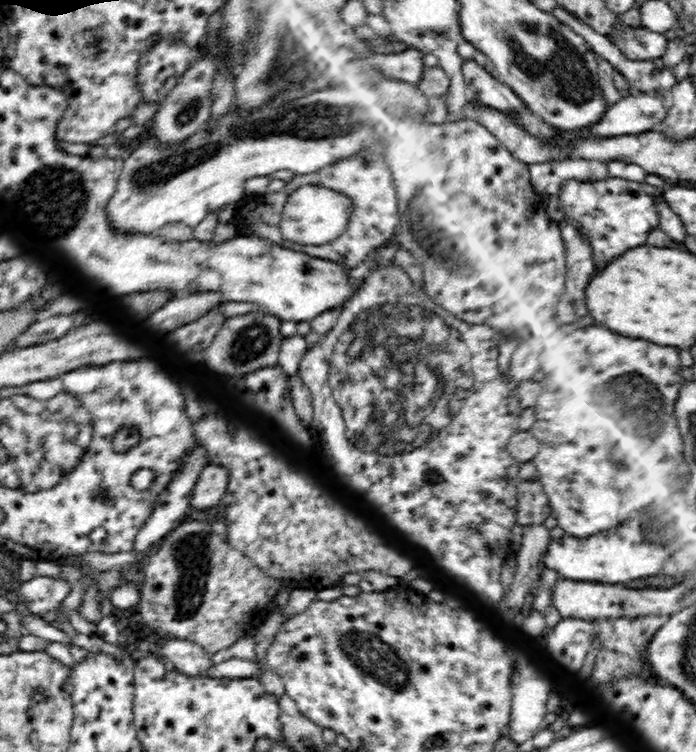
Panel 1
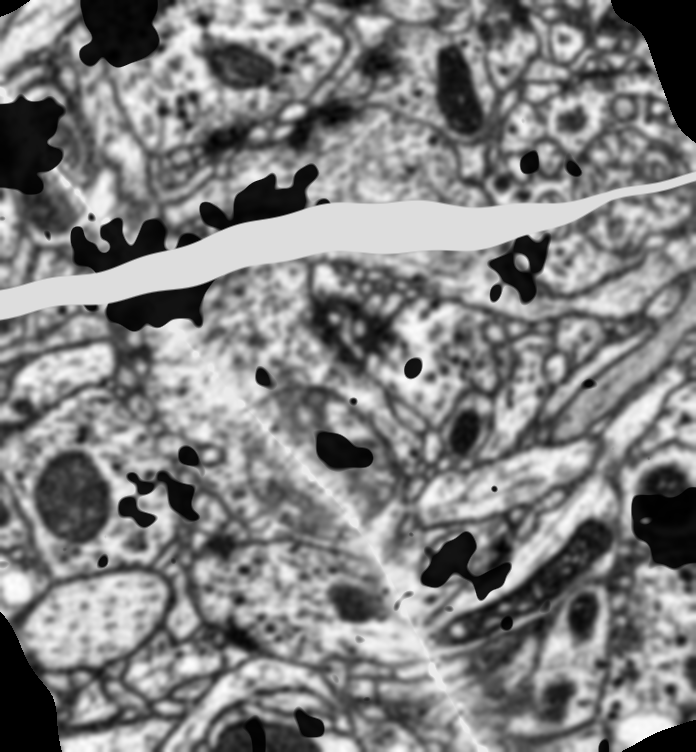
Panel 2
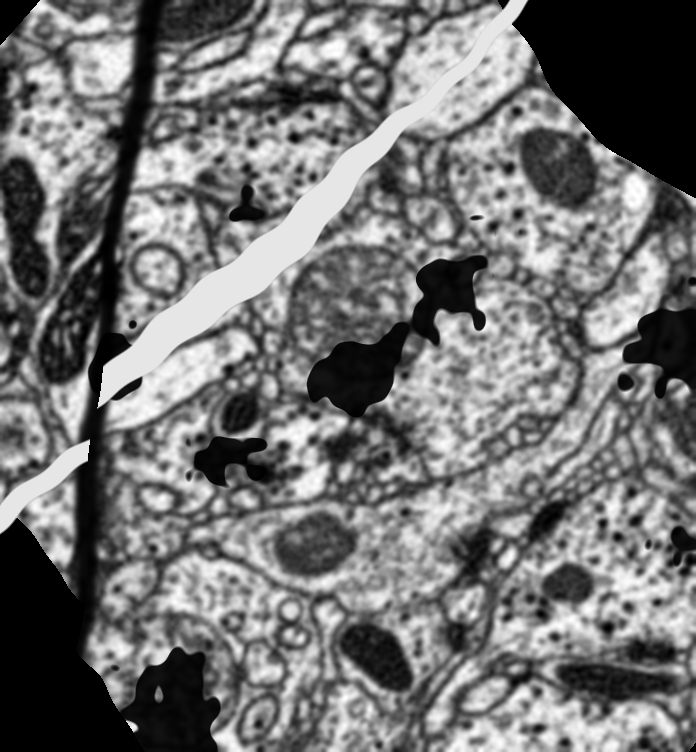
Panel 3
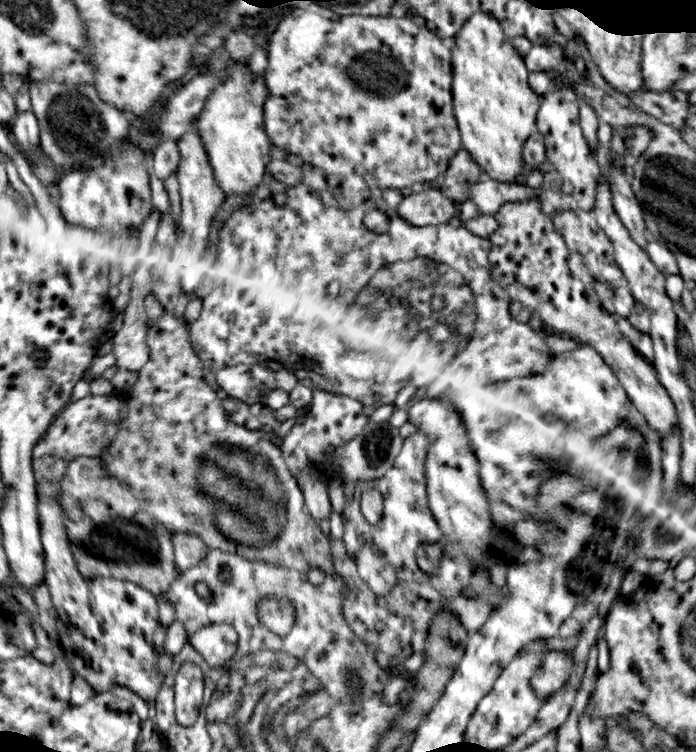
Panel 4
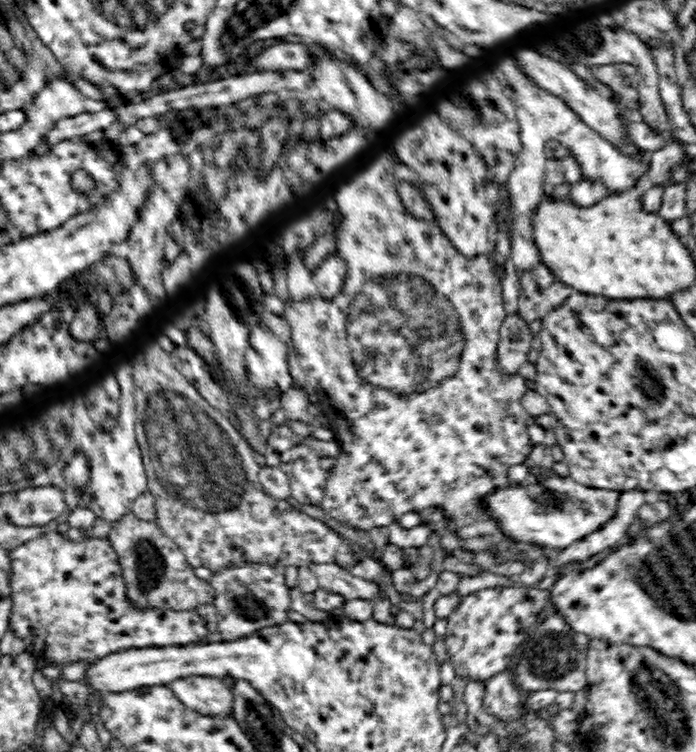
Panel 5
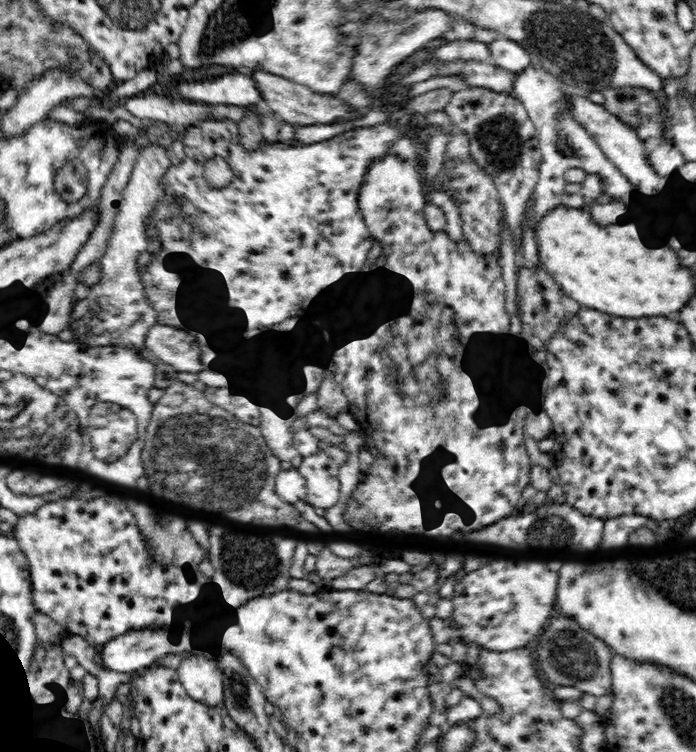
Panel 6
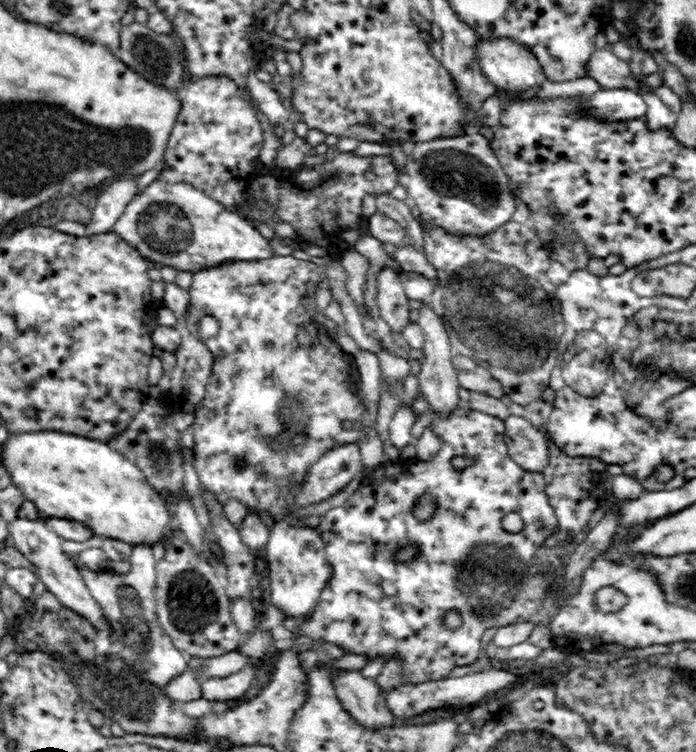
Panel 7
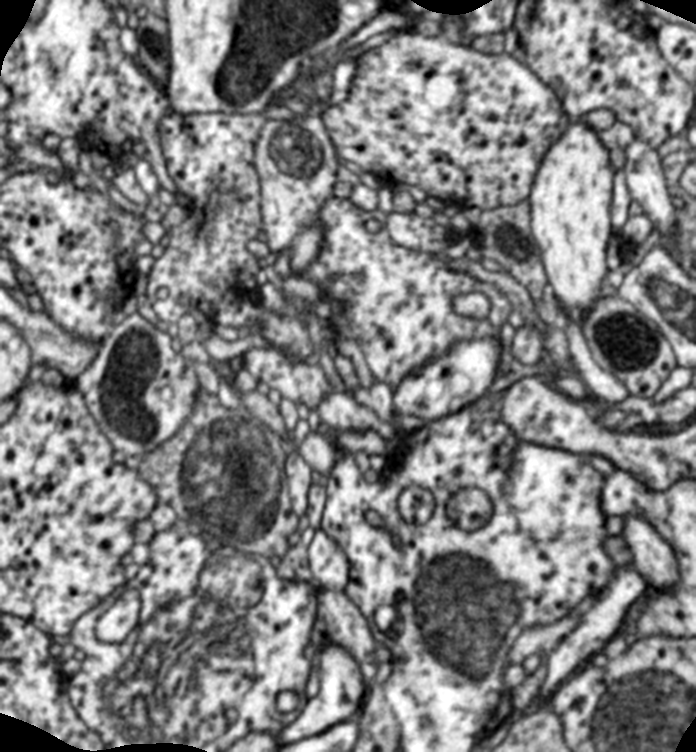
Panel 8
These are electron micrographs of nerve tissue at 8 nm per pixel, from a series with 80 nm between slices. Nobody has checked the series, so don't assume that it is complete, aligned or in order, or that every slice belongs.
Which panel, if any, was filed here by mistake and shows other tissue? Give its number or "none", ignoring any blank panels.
none

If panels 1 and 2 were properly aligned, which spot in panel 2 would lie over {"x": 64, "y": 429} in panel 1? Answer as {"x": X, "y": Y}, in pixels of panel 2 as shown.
{"x": 607, "y": 212}

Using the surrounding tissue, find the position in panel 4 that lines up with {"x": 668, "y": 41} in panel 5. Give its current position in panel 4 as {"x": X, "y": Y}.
{"x": 677, "y": 104}

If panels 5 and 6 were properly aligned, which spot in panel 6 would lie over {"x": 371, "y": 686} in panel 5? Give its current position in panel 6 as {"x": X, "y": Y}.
{"x": 357, "y": 655}

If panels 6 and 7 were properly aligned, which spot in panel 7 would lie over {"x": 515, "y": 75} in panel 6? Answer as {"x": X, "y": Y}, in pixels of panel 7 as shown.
{"x": 177, "y": 662}

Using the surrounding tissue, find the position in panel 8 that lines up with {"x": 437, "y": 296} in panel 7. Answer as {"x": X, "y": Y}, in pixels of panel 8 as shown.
{"x": 245, "y": 411}

